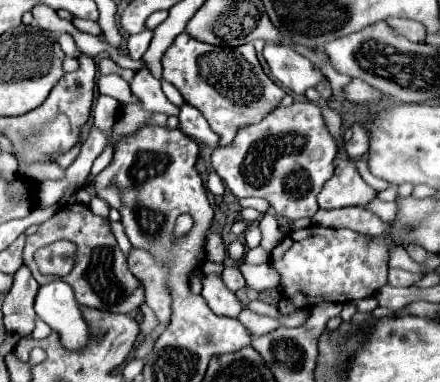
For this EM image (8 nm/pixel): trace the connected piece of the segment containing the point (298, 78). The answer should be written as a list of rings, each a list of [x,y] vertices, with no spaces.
[[[265,44],[263,56],[275,80],[295,94],[305,94],[307,88],[313,88],[323,80],[323,74],[305,56],[297,54],[289,46]]]

